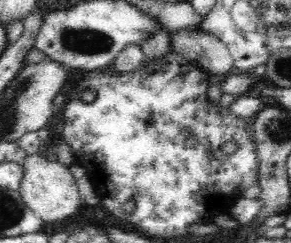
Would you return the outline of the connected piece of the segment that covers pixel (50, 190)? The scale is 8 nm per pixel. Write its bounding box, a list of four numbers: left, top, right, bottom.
[19,154,84,222]

